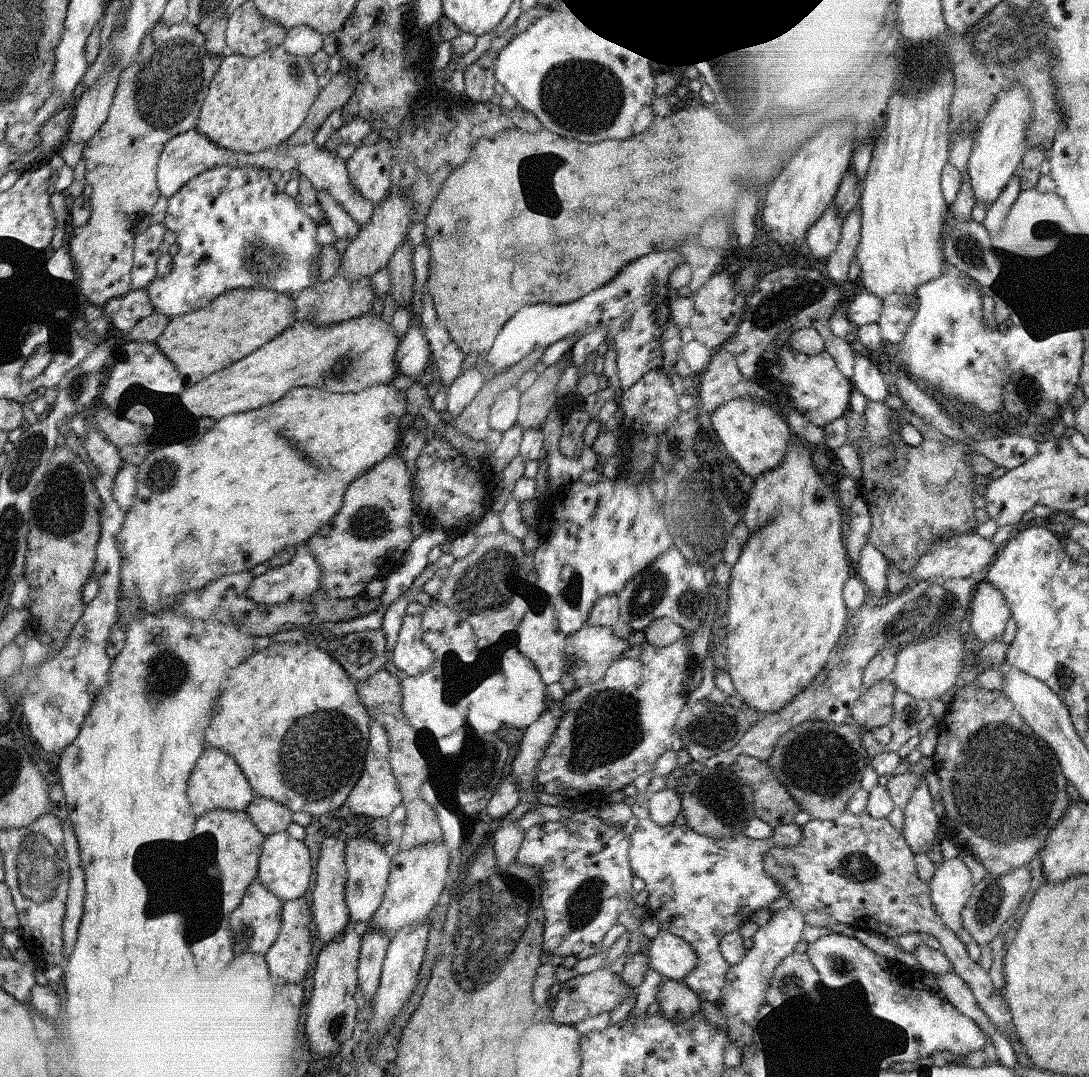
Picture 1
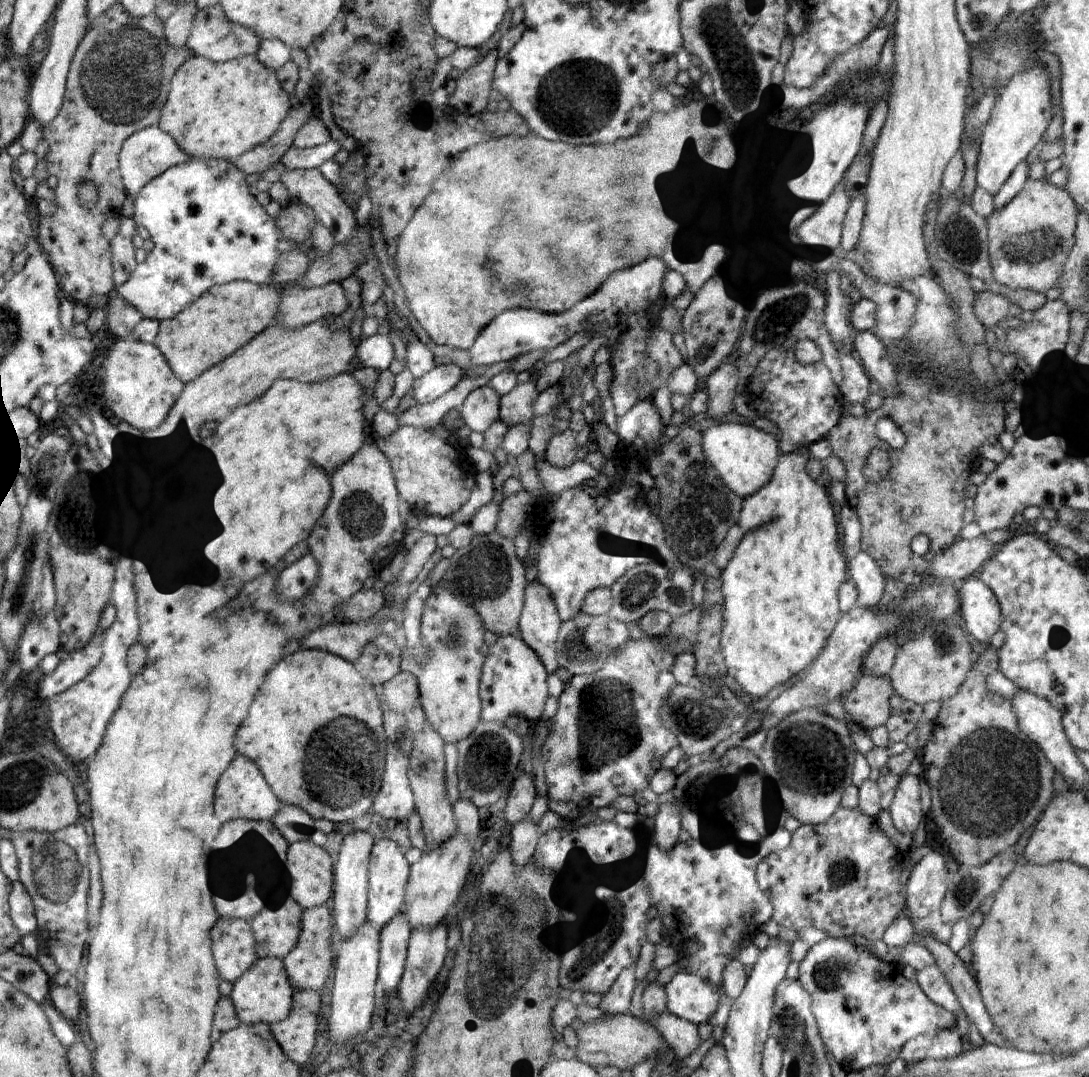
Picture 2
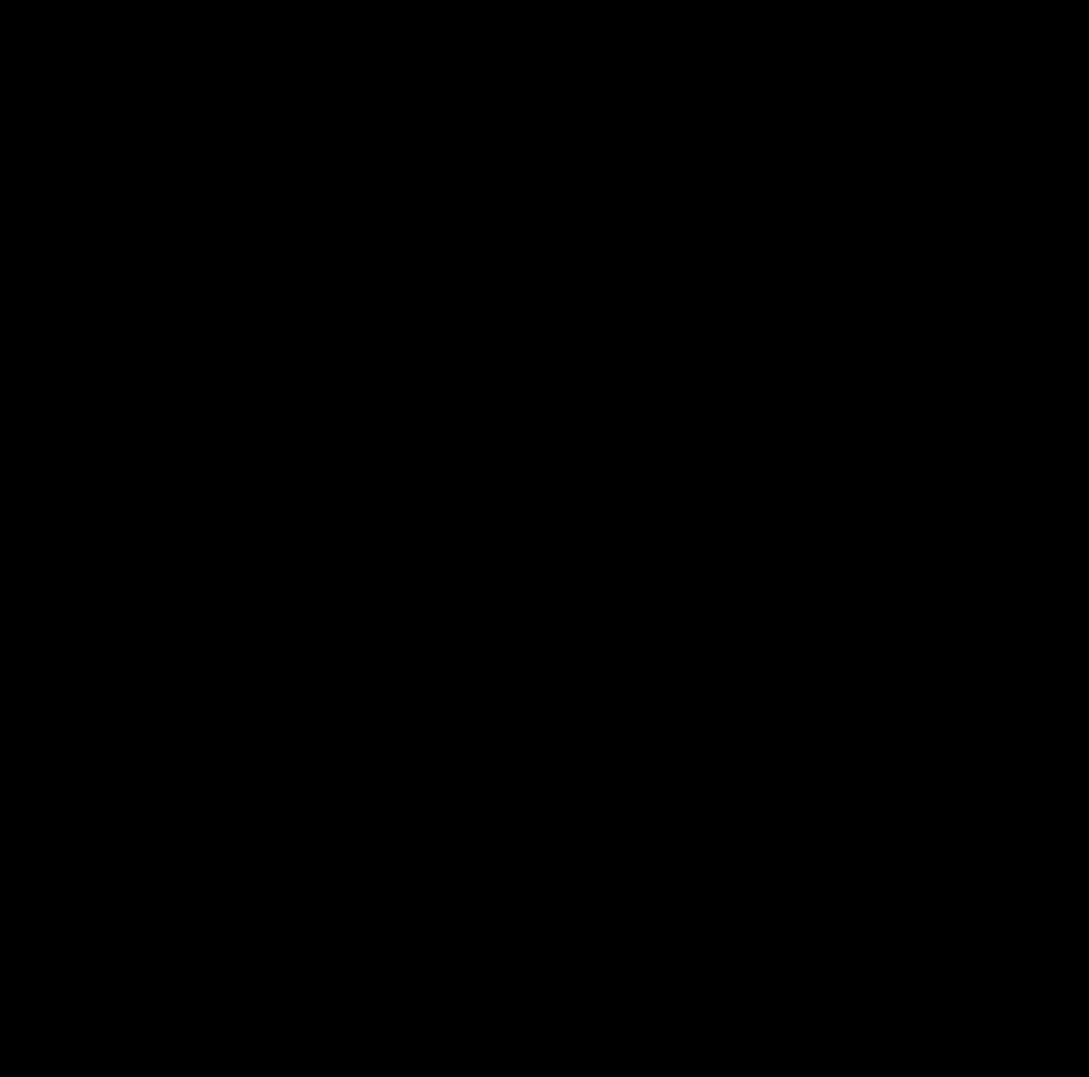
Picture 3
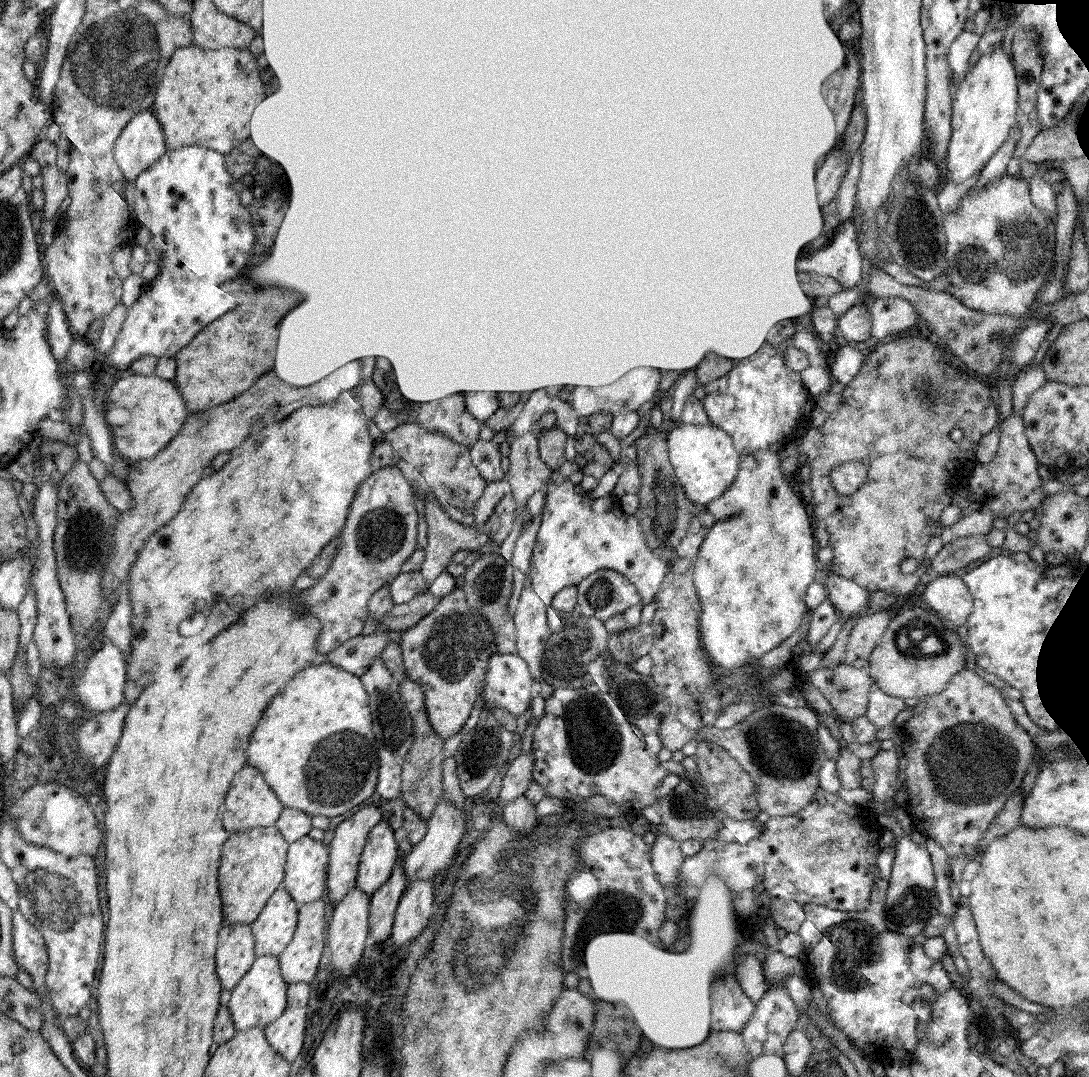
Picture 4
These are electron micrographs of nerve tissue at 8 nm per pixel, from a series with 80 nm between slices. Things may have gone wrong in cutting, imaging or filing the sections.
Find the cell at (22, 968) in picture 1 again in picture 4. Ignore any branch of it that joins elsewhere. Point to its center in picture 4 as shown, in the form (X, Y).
(20, 1006)

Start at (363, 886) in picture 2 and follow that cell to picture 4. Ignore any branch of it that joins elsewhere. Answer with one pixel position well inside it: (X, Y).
(350, 839)

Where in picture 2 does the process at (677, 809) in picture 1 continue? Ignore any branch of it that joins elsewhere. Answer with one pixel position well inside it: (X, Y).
(668, 823)

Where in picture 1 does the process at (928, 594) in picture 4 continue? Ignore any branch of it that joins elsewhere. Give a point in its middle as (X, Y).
(990, 615)

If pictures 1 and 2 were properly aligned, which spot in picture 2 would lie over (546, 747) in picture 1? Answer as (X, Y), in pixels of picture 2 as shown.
(555, 745)

